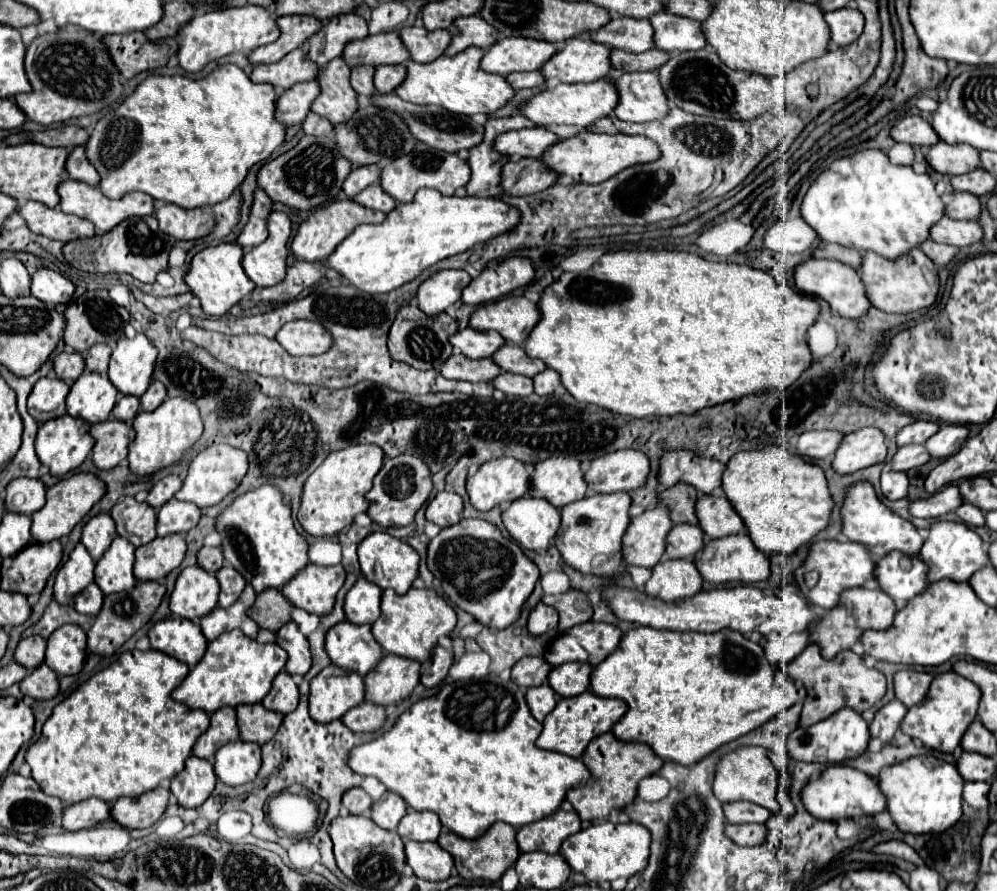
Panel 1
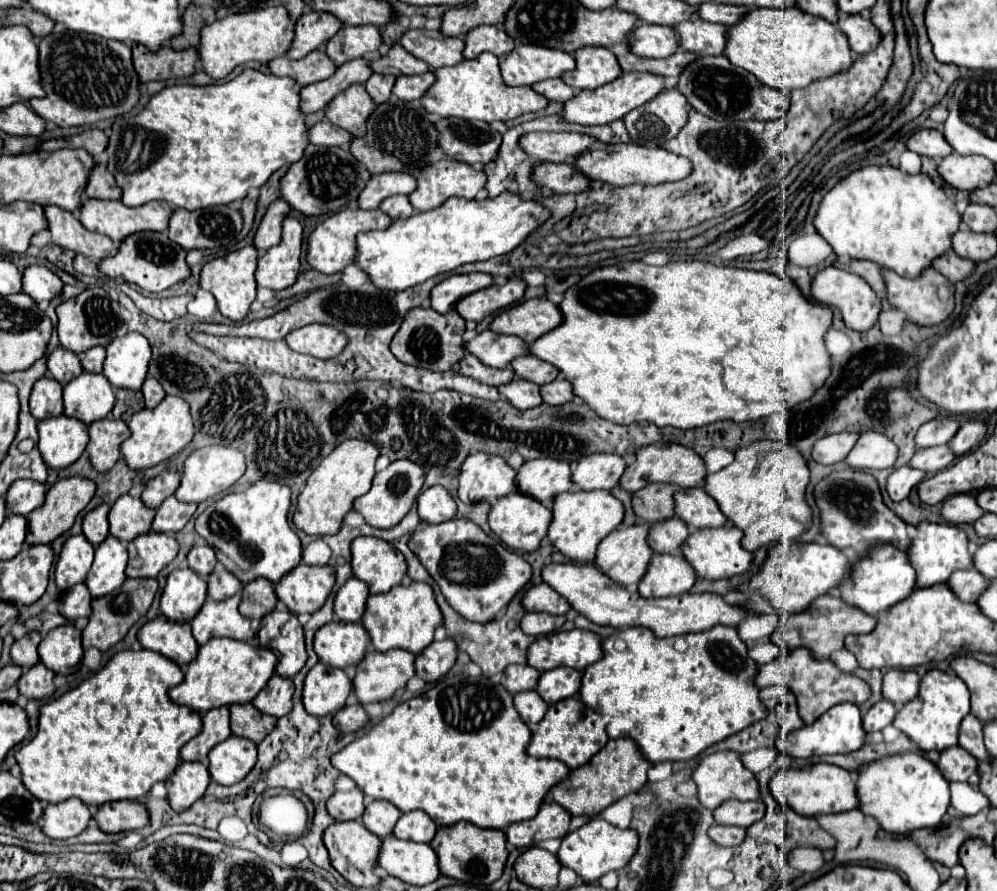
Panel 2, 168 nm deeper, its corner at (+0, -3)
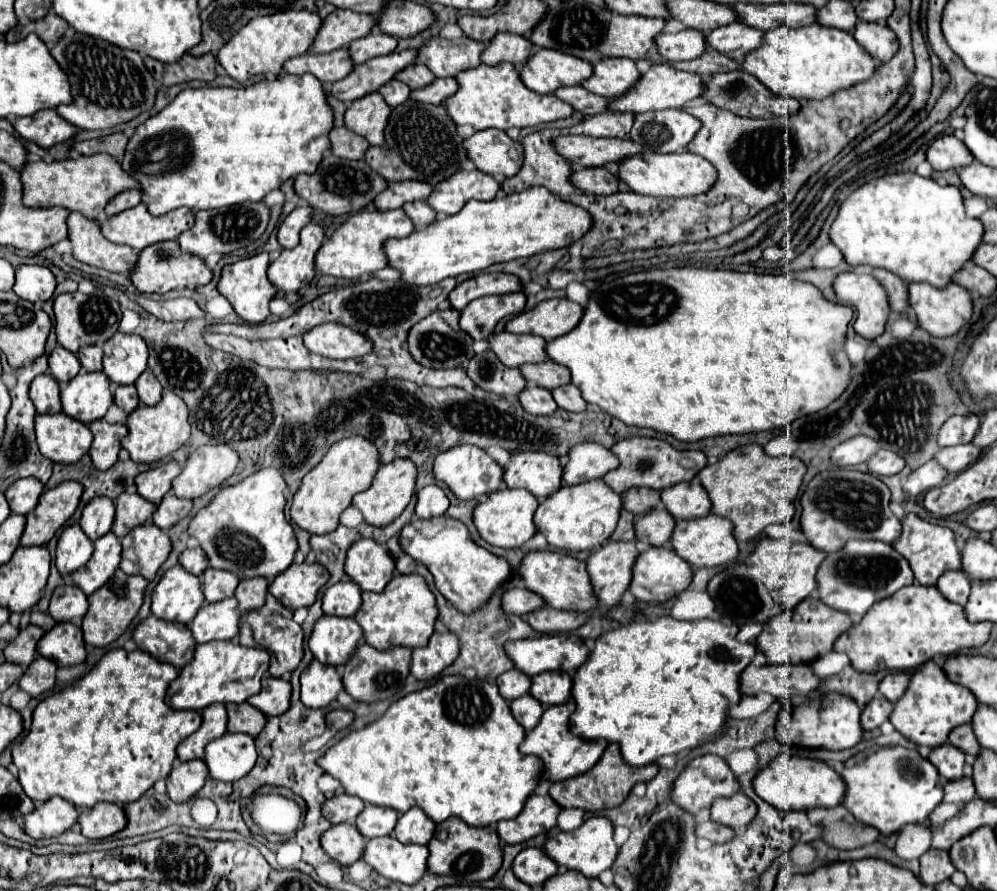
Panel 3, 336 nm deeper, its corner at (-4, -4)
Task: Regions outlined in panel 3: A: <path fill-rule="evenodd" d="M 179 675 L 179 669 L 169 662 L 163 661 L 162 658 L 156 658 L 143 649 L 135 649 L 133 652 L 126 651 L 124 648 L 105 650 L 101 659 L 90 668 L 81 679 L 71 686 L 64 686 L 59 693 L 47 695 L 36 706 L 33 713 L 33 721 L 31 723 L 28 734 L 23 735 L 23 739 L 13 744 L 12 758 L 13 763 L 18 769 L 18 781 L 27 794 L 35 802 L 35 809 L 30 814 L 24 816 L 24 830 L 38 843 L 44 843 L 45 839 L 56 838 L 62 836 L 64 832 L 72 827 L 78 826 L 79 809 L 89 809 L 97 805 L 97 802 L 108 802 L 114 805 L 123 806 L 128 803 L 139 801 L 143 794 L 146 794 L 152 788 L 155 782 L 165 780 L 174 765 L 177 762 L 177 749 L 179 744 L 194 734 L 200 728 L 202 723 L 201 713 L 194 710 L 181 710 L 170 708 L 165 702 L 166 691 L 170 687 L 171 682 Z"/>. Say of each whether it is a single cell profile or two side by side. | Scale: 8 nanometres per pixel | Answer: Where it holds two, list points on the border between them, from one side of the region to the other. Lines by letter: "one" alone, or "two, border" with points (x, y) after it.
A: two, border (36, 804), (46, 801), (51, 797), (59, 796), (69, 801), (78, 809)

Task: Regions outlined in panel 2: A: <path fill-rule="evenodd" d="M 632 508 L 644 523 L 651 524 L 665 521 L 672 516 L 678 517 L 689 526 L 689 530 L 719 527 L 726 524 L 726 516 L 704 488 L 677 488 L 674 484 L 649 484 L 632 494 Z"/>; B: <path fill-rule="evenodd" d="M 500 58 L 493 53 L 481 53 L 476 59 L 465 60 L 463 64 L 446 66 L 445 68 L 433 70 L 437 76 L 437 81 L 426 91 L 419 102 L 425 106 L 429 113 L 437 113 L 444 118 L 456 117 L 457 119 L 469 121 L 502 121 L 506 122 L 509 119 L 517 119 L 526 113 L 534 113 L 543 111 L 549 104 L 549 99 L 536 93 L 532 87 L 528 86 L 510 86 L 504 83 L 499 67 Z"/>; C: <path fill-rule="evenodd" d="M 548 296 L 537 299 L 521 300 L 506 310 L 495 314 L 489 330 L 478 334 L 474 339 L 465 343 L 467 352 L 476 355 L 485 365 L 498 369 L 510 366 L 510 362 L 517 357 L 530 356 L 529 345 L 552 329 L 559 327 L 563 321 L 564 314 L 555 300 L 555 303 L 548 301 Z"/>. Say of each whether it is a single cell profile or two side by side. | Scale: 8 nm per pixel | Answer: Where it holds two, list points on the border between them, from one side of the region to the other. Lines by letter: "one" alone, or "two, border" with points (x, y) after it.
A: two, border (677, 488), (673, 493), (673, 510), (675, 515)
B: one
C: two, border (489, 330), (491, 329), (503, 334), (515, 334), (528, 345)

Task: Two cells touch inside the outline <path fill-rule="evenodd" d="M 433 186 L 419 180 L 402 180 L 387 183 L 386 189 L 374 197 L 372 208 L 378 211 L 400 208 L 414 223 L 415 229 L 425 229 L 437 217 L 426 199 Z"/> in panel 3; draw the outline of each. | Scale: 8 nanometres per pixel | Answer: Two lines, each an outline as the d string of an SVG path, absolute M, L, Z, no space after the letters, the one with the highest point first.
M402 180L387 183L386 189L374 197L372 208L378 211L402 209L406 202L426 201L433 186L419 180Z
M423 200L406 202L401 210L414 223L415 229L425 229L437 217L437 212Z

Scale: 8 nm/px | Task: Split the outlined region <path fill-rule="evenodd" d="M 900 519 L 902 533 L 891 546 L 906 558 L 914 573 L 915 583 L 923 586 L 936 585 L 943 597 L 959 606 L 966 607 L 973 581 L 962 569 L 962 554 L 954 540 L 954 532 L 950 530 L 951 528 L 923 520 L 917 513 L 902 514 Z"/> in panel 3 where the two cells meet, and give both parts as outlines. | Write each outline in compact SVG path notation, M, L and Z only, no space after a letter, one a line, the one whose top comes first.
M917 513L902 514L900 519L902 533L891 546L906 558L914 573L915 583L932 586L944 572L962 569L962 554L958 550L951 528L932 524L929 520L923 520Z
M963 569L949 570L938 578L935 584L943 597L959 606L966 607L970 597L973 581Z

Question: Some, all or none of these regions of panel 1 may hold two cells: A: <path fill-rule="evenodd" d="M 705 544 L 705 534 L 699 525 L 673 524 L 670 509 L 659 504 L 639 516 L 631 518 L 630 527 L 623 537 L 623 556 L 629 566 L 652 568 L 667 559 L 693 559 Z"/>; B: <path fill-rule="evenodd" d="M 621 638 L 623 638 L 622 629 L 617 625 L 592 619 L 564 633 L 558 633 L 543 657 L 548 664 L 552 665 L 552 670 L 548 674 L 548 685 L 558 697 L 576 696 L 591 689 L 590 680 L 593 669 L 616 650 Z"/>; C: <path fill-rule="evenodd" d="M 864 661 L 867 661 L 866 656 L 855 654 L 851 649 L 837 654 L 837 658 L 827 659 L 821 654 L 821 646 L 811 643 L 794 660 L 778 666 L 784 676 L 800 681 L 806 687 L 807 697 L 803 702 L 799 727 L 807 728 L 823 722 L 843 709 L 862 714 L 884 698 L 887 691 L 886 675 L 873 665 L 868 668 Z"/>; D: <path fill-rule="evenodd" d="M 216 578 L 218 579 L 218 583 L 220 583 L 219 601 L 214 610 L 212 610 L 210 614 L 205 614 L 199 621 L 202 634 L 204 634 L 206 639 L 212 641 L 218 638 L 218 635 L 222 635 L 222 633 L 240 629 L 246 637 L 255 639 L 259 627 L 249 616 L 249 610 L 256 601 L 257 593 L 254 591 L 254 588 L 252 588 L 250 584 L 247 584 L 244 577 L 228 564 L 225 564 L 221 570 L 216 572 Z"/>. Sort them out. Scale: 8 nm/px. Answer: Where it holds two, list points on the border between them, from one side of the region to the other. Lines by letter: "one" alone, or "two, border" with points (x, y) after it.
A: two, border (675, 525), (667, 533), (664, 557)
B: two, border (552, 667), (566, 661), (583, 661), (593, 668)
C: one
D: two, border (247, 584), (237, 599), (230, 605), (227, 607), (218, 605)

